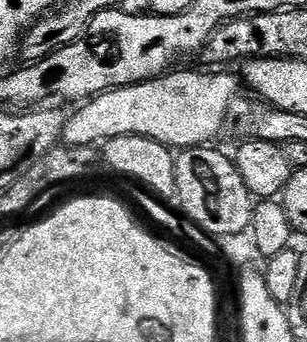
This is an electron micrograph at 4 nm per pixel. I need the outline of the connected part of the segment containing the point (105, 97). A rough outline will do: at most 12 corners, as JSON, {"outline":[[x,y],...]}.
{"outline":[[182,69],[79,104],[67,145],[222,133],[240,81]]}

